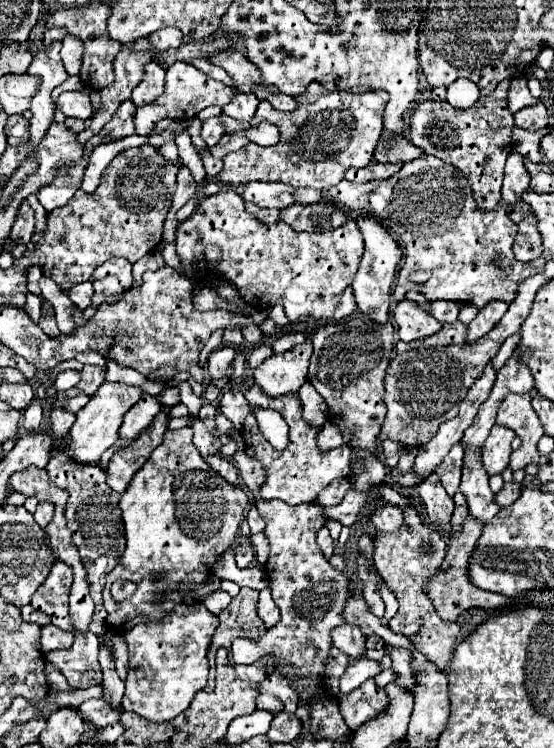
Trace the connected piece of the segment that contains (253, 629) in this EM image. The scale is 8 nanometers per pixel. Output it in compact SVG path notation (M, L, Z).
M242 587L240 593L232 599L232 603L218 615L220 625L212 637L210 649L208 649L208 661L210 661L210 677L206 691L214 689L214 653L218 647L230 649L232 639L244 637L244 639L258 639L266 631L264 621L256 613L258 605L258 591L250 587Z

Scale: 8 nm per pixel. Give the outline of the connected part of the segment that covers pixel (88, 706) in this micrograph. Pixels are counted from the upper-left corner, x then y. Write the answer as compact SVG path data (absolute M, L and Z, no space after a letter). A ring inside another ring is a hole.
M88 699L84 703L80 703L78 711L90 719L90 723L94 723L96 727L106 727L118 721L118 709L110 709L110 705L106 705L104 699Z

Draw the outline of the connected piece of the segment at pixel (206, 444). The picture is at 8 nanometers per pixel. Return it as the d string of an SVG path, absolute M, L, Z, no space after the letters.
M200 419L192 421L192 429L194 429L194 439L192 441L194 441L194 445L196 445L196 449L200 451L202 457L220 453L220 447L222 447L220 439L216 435L212 435Z

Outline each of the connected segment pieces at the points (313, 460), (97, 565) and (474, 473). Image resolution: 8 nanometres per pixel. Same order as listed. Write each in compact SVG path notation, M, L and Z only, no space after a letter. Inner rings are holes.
M252 385L250 391L246 393L246 399L252 407L266 407L266 409L278 411L290 427L288 447L280 453L266 439L260 437L254 415L248 415L244 421L242 437L246 443L246 455L260 461L266 471L266 481L260 487L262 499L280 499L288 505L314 503L318 493L322 493L330 485L330 481L334 481L336 477L350 475L350 449L346 449L344 445L338 449L332 449L330 453L318 453L318 449L314 449L314 437L316 437L318 429L310 429L310 425L306 425L306 421L302 421L302 409L300 409L300 401L298 401L296 393L282 395L282 397L266 397L266 393L262 393L258 389L258 385Z
M60 449L50 451L50 461L46 465L46 471L48 471L48 475L56 487L68 491L68 503L66 503L64 515L66 515L68 527L72 531L72 541L80 551L82 565L88 571L88 583L92 585L90 595L96 603L94 619L104 621L106 619L106 609L102 605L104 577L118 563L118 557L122 555L122 549L126 545L124 523L120 517L118 501L110 499L112 491L106 487L106 473L102 467L98 467L98 465L90 465L90 467L74 465L72 461L66 461L66 455Z
M464 453L464 461L466 461L466 469L462 471L460 491L468 501L470 517L478 519L480 523L486 523L486 519L498 515L500 509L494 503L494 493L488 485L486 471L482 469L480 453Z

